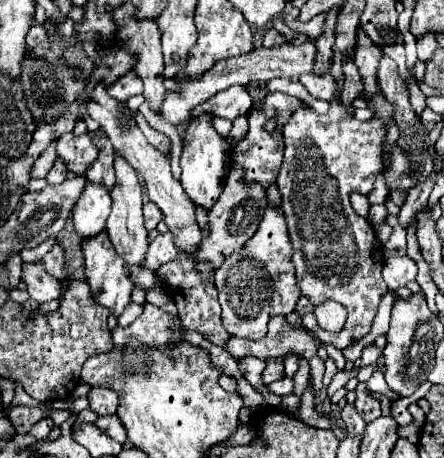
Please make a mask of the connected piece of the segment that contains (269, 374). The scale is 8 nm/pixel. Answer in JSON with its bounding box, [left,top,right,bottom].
[262,358,284,384]

